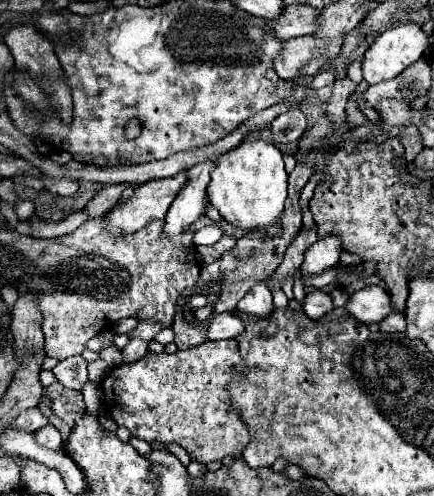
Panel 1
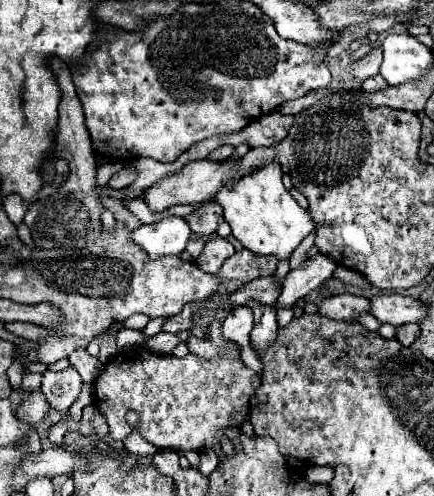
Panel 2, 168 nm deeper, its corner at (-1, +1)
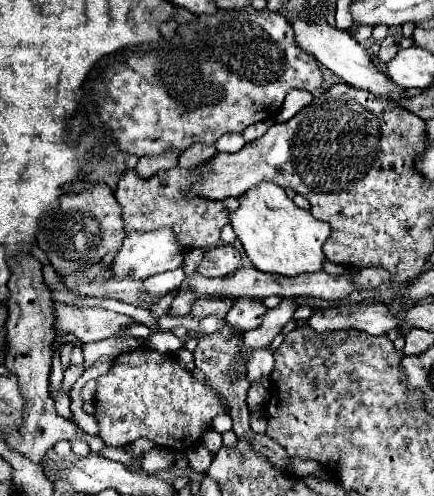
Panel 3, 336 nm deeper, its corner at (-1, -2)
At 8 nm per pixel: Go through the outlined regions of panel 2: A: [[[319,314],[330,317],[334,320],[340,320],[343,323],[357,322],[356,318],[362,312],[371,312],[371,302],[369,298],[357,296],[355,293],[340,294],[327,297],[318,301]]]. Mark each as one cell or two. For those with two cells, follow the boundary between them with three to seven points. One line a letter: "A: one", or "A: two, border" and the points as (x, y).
A: one

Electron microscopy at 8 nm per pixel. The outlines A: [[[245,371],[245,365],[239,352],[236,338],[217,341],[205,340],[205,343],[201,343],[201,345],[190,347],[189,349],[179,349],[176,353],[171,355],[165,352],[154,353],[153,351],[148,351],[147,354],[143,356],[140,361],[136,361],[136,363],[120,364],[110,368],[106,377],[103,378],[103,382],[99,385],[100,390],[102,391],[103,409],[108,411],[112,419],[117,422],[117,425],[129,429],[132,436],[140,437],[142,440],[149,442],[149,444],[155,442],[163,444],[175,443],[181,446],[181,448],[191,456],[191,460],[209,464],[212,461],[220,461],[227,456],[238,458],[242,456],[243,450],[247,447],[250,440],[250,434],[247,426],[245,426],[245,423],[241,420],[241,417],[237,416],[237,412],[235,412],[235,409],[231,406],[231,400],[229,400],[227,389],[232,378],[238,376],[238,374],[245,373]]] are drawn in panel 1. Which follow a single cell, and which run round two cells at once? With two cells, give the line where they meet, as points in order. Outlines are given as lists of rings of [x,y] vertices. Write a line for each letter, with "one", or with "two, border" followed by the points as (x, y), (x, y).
A: one

